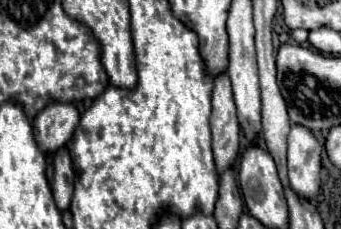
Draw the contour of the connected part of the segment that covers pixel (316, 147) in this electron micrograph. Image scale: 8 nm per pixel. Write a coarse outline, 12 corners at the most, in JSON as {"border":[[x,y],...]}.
{"border":[[291,125],[289,187],[311,201],[321,187],[321,143]]}

